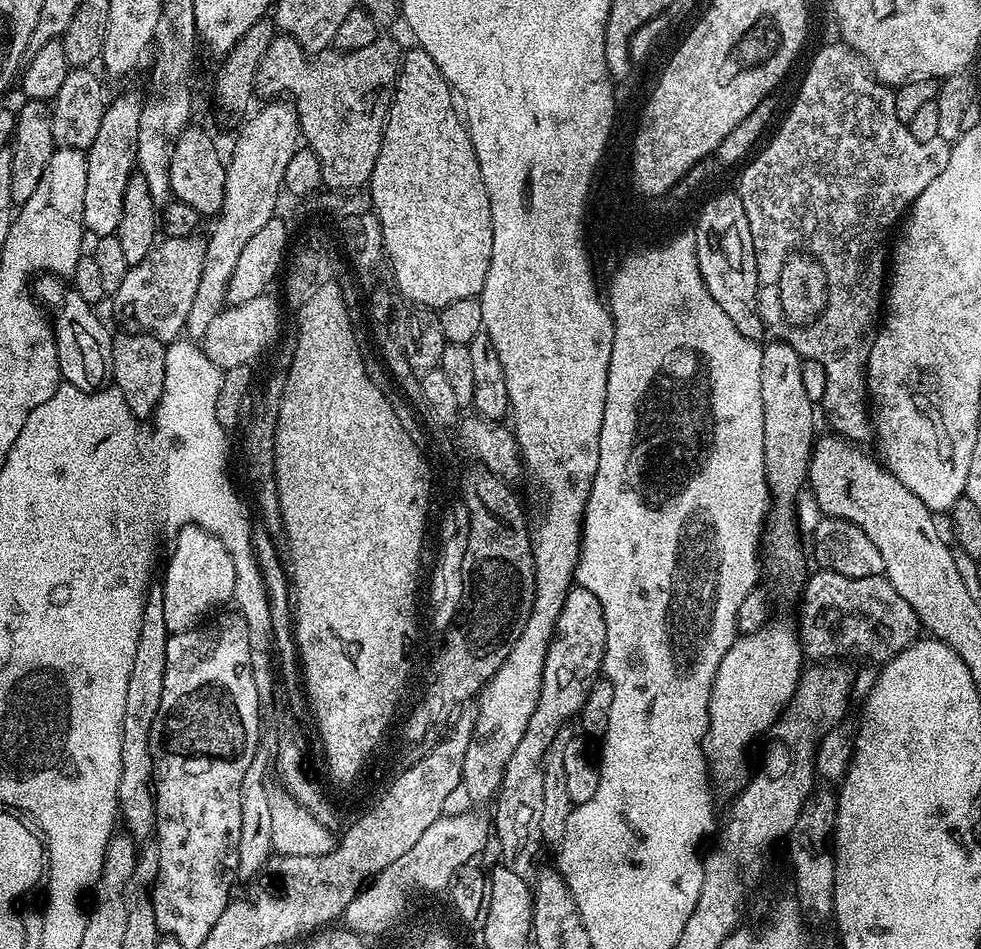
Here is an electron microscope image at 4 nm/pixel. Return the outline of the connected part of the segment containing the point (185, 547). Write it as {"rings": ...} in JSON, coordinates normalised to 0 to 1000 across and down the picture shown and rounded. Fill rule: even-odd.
{"rings":[[[189,554],[177,566],[179,574],[167,603],[168,658],[172,667],[190,666],[209,652],[211,645],[238,631],[241,602],[232,581],[222,567],[199,554]]]}

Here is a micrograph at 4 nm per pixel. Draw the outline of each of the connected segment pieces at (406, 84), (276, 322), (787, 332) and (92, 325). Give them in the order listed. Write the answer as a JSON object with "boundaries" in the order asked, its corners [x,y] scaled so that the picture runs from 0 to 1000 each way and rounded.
{"boundaries":[[[[427,48],[411,56],[408,65],[408,79],[404,81],[404,91],[400,98],[400,109],[396,112],[396,124],[391,129],[391,144],[387,151],[387,161],[379,180],[377,205],[383,228],[387,232],[388,247],[391,252],[391,268],[398,279],[398,290],[403,295],[407,308],[413,317],[421,316],[421,321],[435,326],[448,327],[459,318],[467,318],[467,314],[488,313],[491,301],[495,297],[495,289],[499,285],[499,272],[504,259],[504,238],[502,237],[502,218],[495,204],[495,192],[491,192],[491,179],[487,175],[487,166],[483,162],[483,154],[477,144],[477,136],[467,117],[463,98],[453,80],[442,70],[438,57],[434,57]]],[[[275,310],[257,314],[254,318],[233,321],[218,333],[204,355],[204,366],[210,377],[229,392],[243,385],[258,383],[281,358],[285,350],[285,327]]],[[[859,44],[851,45],[842,47],[829,61],[828,68],[815,89],[815,98],[812,99],[803,123],[788,141],[787,149],[757,174],[759,177],[754,185],[752,204],[756,209],[760,234],[765,234],[765,251],[769,255],[769,272],[773,280],[773,325],[779,336],[779,345],[790,357],[805,364],[820,379],[829,379],[838,385],[838,390],[842,390],[842,415],[838,429],[844,437],[844,447],[848,450],[845,452],[865,466],[878,466],[877,464],[890,463],[891,459],[885,416],[885,378],[899,337],[899,313],[903,308],[903,275],[907,270],[905,243],[913,235],[913,239],[918,235],[919,229],[930,218],[936,204],[940,204],[940,200],[944,200],[944,196],[948,196],[948,192],[952,192],[952,188],[956,188],[956,183],[964,179],[964,171],[968,171],[970,152],[957,145],[948,150],[936,150],[926,136],[925,130],[917,126],[911,116],[912,96],[886,77],[885,68],[877,62],[872,53]]],[[[52,289],[40,290],[35,297],[35,308],[42,317],[58,320],[55,349],[59,386],[64,404],[74,405],[86,413],[107,408],[112,396],[111,379],[115,355],[106,347],[106,341],[97,333],[95,321],[88,319],[72,302],[65,303],[66,296]]]]}

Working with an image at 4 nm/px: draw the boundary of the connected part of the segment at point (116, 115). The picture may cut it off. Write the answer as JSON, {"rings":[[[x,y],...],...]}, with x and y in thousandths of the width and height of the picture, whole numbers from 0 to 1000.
{"rings":[[[126,97],[111,109],[104,120],[104,130],[96,150],[88,157],[88,205],[84,209],[84,234],[87,246],[95,250],[117,249],[120,234],[124,234],[124,204],[128,192],[139,177],[139,146],[141,124],[147,115],[148,102],[139,97]]]}

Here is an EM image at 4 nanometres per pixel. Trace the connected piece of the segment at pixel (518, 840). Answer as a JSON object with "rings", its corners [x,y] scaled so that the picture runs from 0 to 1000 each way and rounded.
{"rings":[[[590,617],[579,621],[577,634],[573,634],[573,643],[569,647],[569,655],[565,660],[565,668],[561,672],[561,681],[557,685],[557,702],[552,706],[552,721],[544,750],[540,752],[540,761],[536,761],[536,773],[528,781],[528,786],[524,786],[524,796],[520,798],[520,803],[516,803],[514,819],[510,825],[510,832],[504,840],[506,847],[506,864],[504,860],[504,885],[510,888],[510,902],[513,914],[524,917],[528,925],[539,929],[545,928],[548,920],[546,913],[546,889],[551,884],[549,866],[552,859],[554,843],[554,797],[565,782],[567,776],[576,770],[575,762],[579,758],[586,756],[591,746],[597,740],[599,726],[603,724],[606,718],[613,711],[616,702],[616,686],[618,685],[618,651],[614,647],[614,636],[601,622]]]}

